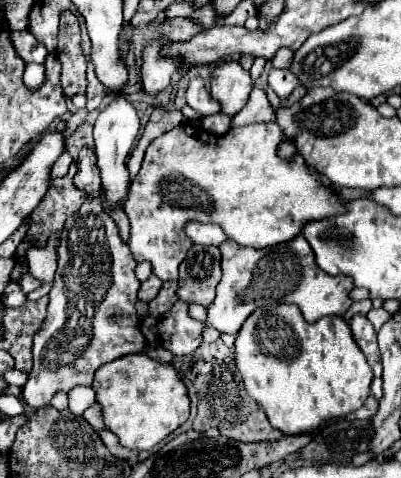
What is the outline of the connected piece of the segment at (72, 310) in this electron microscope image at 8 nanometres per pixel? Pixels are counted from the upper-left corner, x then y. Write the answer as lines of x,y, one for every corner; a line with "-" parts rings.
82,148
80,158
78,158
78,172
73,182
78,188
86,190
92,196
92,200
88,200
84,208
76,212
76,216
70,216
66,220
64,232
60,234
60,242
56,248
58,270
56,270
54,286
50,290
48,316
42,328
34,334
34,368
30,372
28,382
22,388
24,402
32,408
48,406
50,398
58,390
68,392
78,384
90,386
96,368
124,354
142,352
142,346
144,346
144,334
140,332
140,318
134,310
134,302
138,300
138,290
140,290
140,280
134,274
136,260
128,244
122,240
122,236
118,236
118,228
114,220
100,206
100,200
98,200
98,190
102,184
100,170
90,148

